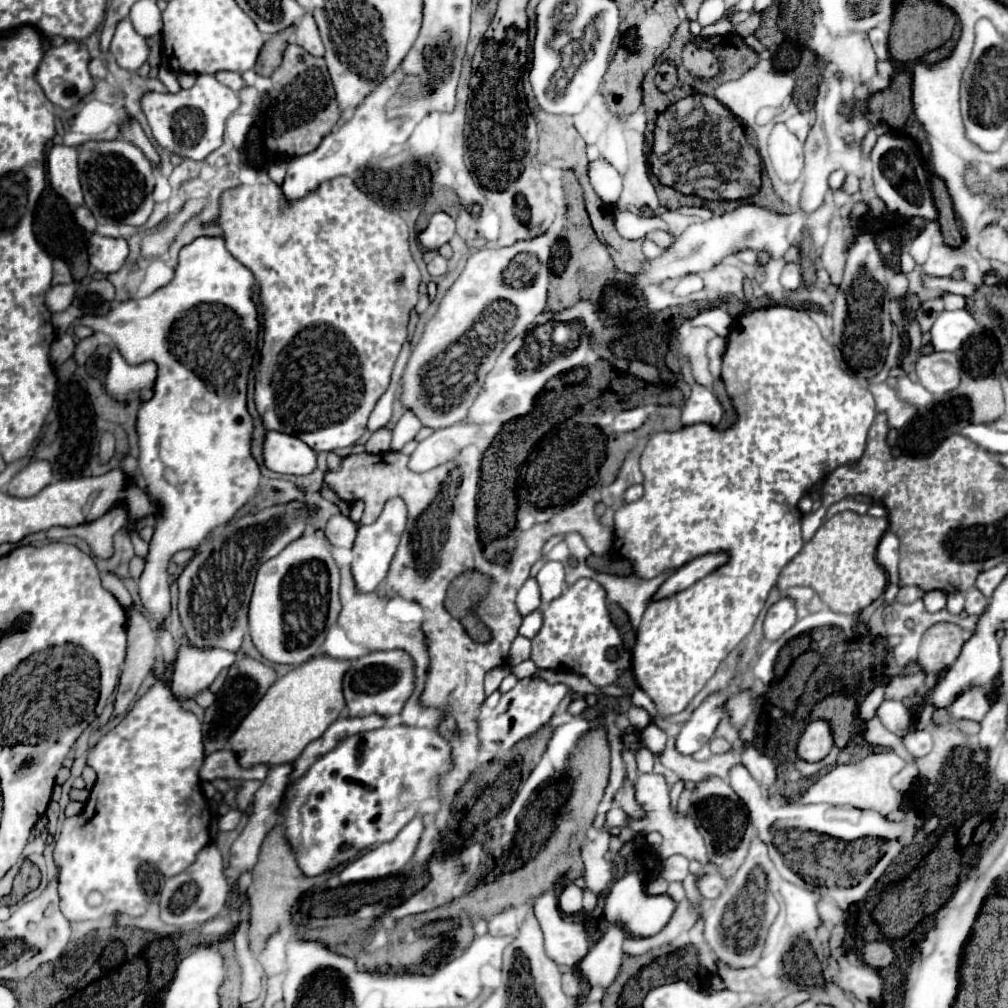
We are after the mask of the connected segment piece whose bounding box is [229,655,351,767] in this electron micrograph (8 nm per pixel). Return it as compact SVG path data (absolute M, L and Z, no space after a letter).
M315 655L275 681L245 721L241 721L237 733L229 739L233 751L239 755L239 763L243 767L251 767L257 763L281 765L285 761L295 761L309 741L321 737L321 733L345 713L343 677L349 667L351 661Z

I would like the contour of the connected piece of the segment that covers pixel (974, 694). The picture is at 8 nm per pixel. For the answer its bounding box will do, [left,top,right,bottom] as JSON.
[949,689,989,723]

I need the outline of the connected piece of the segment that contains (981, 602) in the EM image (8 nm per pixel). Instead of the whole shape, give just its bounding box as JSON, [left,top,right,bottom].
[965,587,989,615]

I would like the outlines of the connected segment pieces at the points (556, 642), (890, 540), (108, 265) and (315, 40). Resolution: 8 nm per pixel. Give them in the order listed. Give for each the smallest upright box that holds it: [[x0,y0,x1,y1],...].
[[531,579,631,687],[877,531,899,584],[89,233,127,273],[295,13,323,57]]

